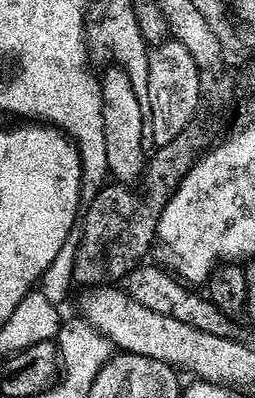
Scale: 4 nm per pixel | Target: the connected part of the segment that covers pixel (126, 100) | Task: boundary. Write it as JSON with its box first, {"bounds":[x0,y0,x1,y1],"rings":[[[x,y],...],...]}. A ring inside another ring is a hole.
{"bounds":[100,65,147,185],"rings":[[[109,65],[105,72],[100,72],[101,80],[101,100],[103,101],[103,141],[107,145],[107,165],[109,174],[118,183],[126,185],[142,178],[147,166],[147,120],[143,117],[143,112],[139,110],[139,97],[135,97],[135,88],[131,85],[131,77],[116,65]]]}

